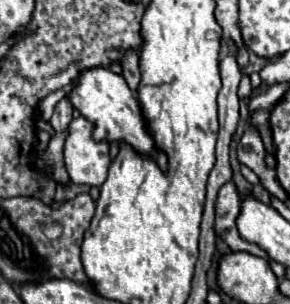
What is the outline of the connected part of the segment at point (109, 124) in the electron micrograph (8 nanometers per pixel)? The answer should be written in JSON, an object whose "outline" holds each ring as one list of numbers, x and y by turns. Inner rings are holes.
{"outline":[[113,63,110,69,96,66,82,70,76,78,78,82,76,88,72,88,68,94,68,102,72,104,74,110,78,110,84,118,88,118,94,124,94,138,98,142,100,140,120,142,120,138,128,138,128,142,132,142,136,150,144,150,144,154,152,154,152,158,156,158,160,166,166,166,164,154,160,154,160,150,152,150,152,138,144,134,144,122,140,122,140,104,136,102,136,96,124,82,124,78,120,78,122,74,120,64]]}

